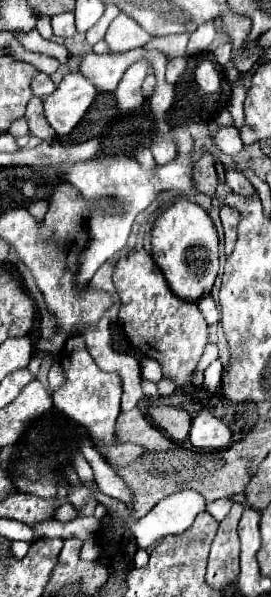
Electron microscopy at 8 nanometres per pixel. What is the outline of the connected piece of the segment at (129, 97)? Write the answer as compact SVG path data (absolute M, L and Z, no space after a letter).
M141 58L137 62L133 62L127 72L123 74L117 90L115 90L115 98L117 98L117 106L123 112L129 112L137 106L143 104L143 94L141 94L141 84L147 76L147 70L151 68L149 58Z

